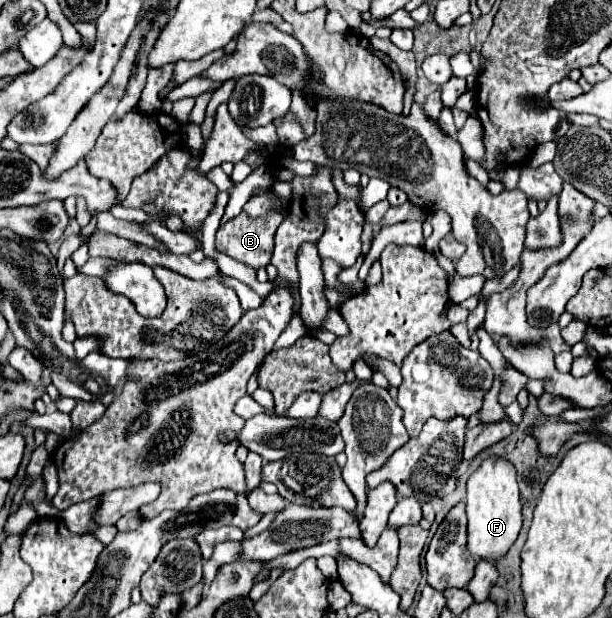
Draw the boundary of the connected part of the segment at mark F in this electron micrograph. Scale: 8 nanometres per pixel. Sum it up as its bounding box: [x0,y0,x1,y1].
[467,457,521,559]

